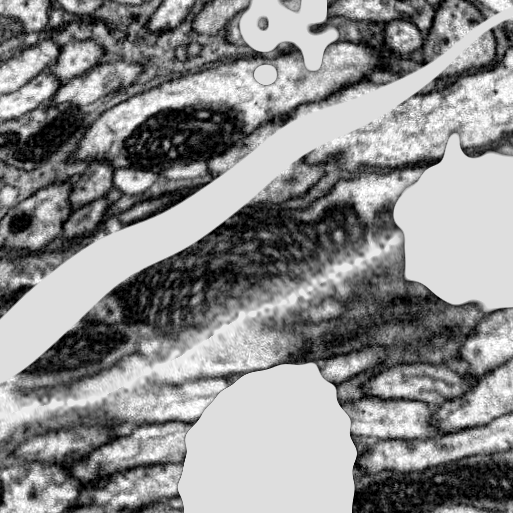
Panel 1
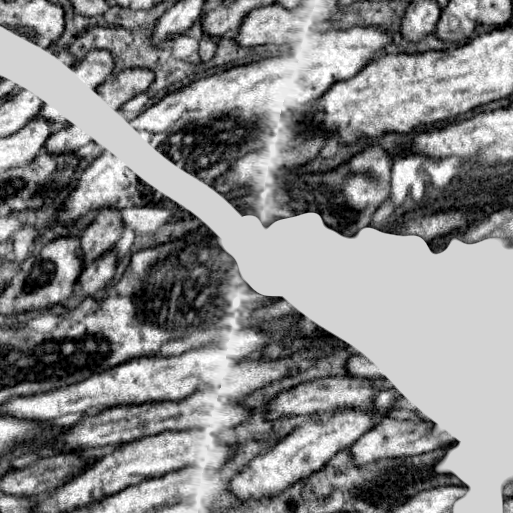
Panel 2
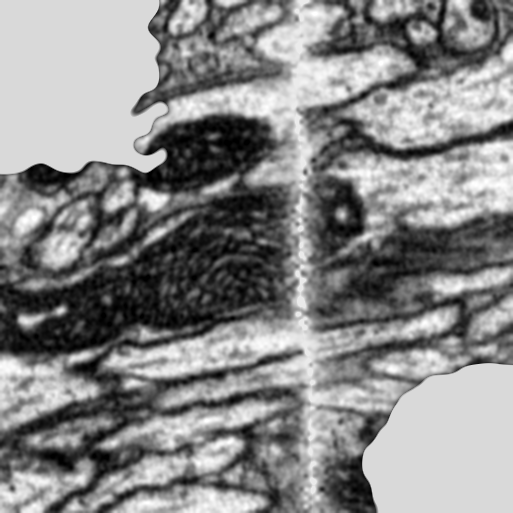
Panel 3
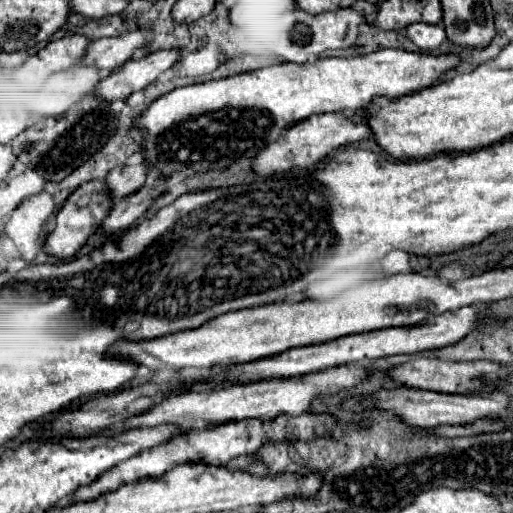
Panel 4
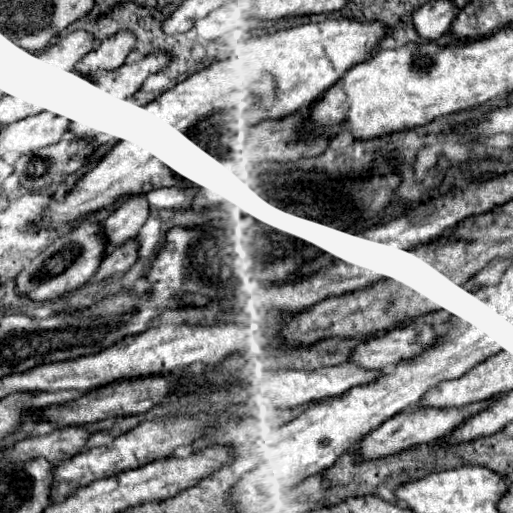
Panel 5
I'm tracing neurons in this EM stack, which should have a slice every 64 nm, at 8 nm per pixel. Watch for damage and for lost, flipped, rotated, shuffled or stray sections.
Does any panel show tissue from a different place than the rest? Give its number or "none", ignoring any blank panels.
none

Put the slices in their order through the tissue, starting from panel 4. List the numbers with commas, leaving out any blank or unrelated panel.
4, 3, 1, 2, 5

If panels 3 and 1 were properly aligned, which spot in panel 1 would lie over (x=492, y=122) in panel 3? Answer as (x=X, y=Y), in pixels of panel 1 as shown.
(x=488, y=136)

